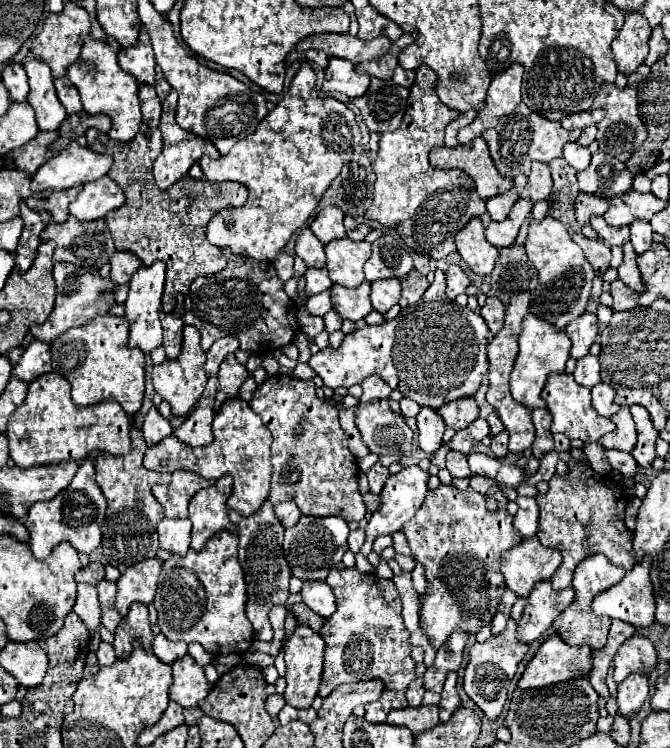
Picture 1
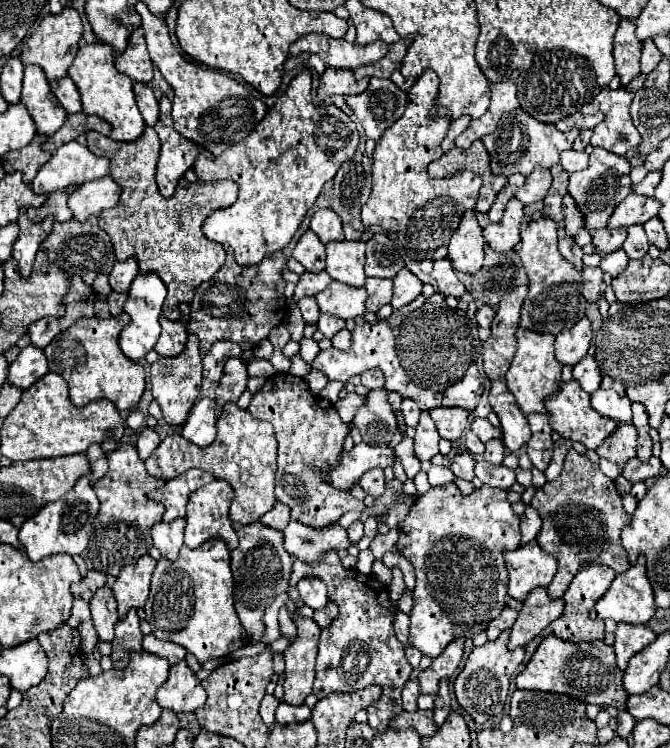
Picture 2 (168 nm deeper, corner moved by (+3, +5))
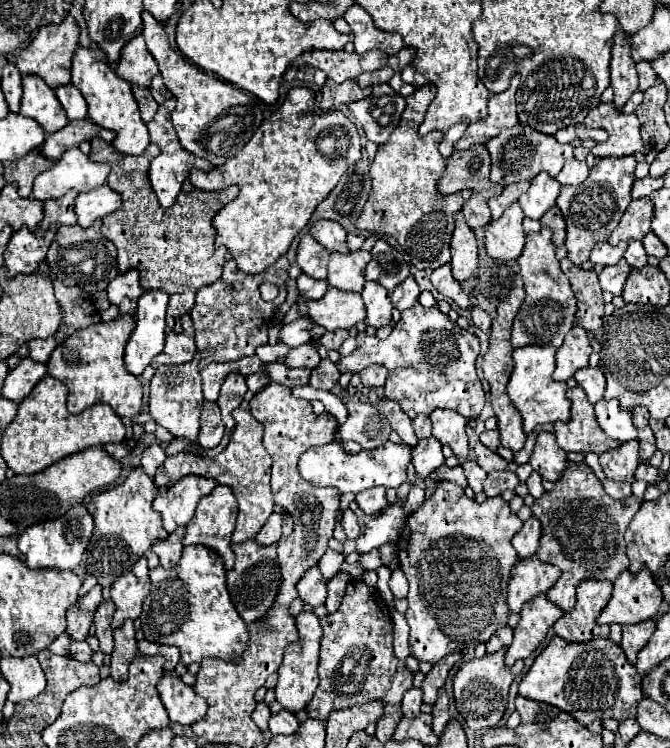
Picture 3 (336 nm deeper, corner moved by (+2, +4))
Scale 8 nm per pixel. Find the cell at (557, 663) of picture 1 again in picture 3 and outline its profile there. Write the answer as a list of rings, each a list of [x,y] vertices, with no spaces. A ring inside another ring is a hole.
[[[554,636],[538,654],[532,668],[520,682],[520,694],[536,702],[548,702],[572,714],[582,726],[596,718],[626,720],[636,716],[636,704],[642,700],[642,678],[626,660],[622,648],[610,638],[590,642],[566,642]]]

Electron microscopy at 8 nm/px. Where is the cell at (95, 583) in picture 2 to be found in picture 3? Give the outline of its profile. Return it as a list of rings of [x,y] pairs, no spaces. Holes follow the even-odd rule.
[[[96,584],[82,600],[78,600],[70,612],[68,612],[68,632],[72,634],[74,640],[86,640],[88,628],[92,626],[92,616],[96,608],[102,602],[102,586]]]

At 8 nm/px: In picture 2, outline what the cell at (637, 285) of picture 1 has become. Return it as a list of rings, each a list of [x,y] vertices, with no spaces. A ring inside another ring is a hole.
[[[619,249],[619,251],[615,251],[613,255],[605,255],[605,257],[601,259],[601,265],[599,265],[599,267],[601,267],[605,273],[609,273],[611,277],[619,277],[619,275],[625,271],[627,261],[629,261],[629,257],[625,255],[623,249]]]

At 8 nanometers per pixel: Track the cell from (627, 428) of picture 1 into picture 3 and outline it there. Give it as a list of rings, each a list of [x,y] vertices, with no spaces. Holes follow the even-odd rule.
[[[628,440],[626,444],[620,444],[614,452],[604,452],[600,456],[600,464],[610,480],[634,482],[634,470],[640,464],[638,440]]]

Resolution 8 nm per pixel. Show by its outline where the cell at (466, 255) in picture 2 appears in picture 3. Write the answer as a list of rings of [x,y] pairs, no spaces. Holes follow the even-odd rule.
[[[462,212],[456,214],[456,228],[450,242],[452,252],[452,274],[458,282],[468,280],[478,266],[478,248],[472,228],[466,224]]]

